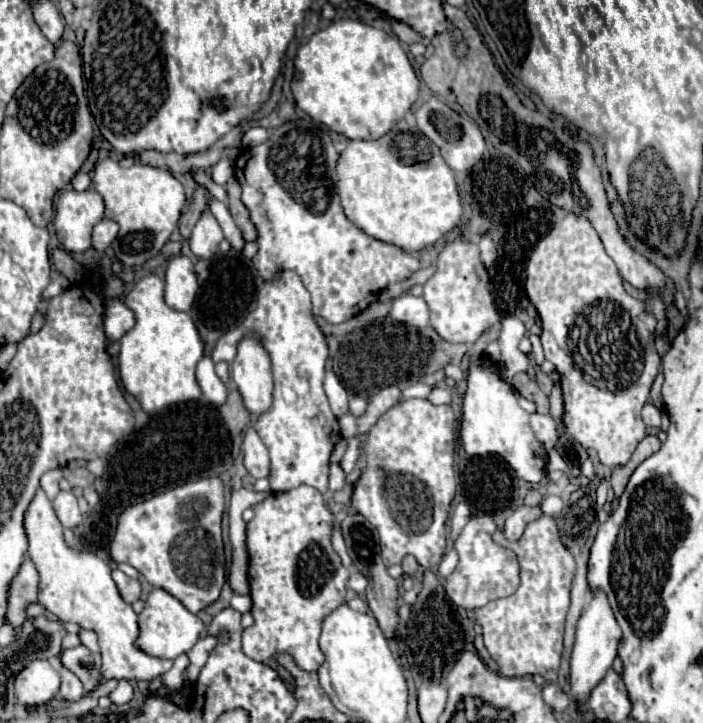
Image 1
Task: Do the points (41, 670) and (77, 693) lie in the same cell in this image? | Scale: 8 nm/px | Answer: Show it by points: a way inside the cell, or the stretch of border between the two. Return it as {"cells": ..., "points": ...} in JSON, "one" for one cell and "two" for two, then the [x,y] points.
{"cells":"two","points":[[56,699],[61,687],[61,675],[59,672],[59,667]]}

